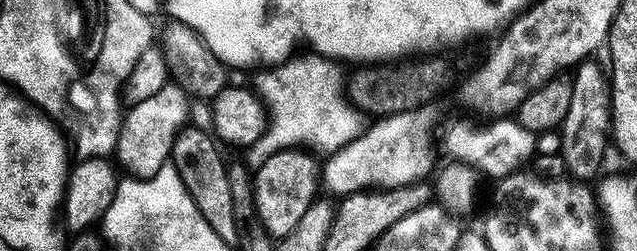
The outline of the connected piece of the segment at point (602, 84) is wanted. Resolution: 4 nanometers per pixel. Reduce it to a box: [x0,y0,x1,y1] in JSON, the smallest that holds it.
[561,58,611,181]

